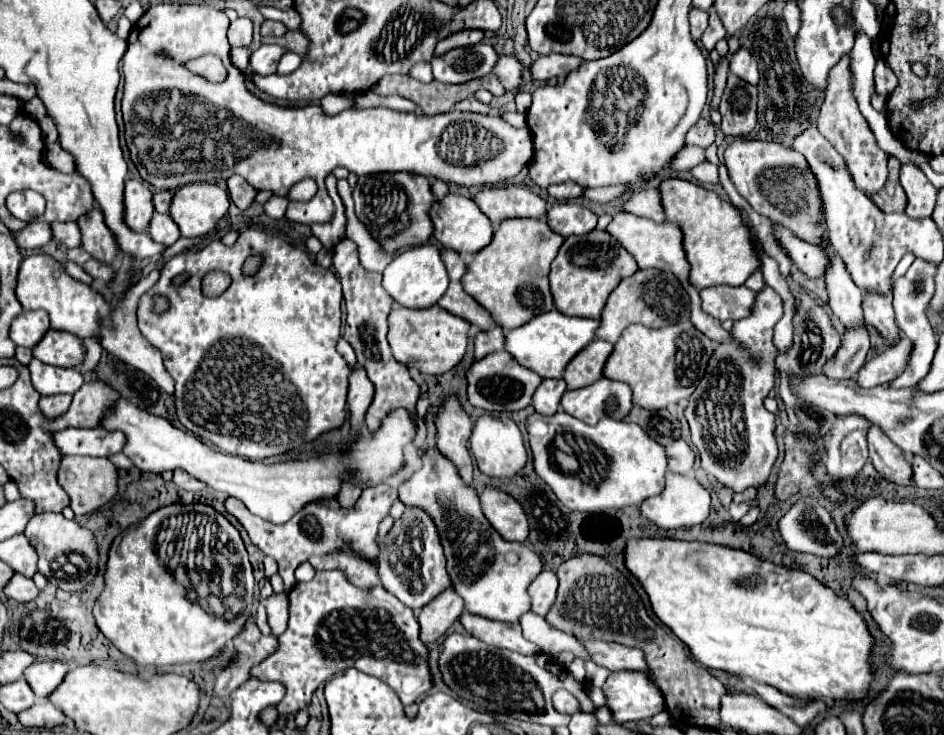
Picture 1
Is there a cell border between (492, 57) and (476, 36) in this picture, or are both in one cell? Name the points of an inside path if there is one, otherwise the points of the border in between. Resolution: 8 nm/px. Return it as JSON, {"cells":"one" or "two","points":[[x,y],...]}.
{"cells":"two","points":[[434,57],[443,56],[443,54],[446,54],[447,52],[454,50],[455,48],[473,46],[473,44],[478,44],[479,42],[485,41]]}

